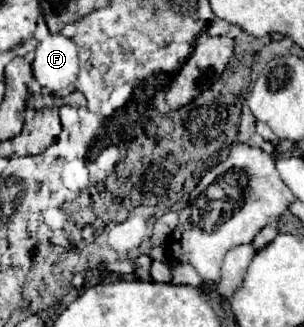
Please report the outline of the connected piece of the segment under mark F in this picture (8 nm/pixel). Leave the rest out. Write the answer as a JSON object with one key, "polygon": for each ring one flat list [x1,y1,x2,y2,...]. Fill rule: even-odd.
{"polygon":[[52,34,44,42,40,42,34,52,29,52,23,58,32,64,34,78,40,82,40,86,48,88,50,92,58,92,58,90,68,88,78,76,78,48,70,38,64,38,62,34]]}

